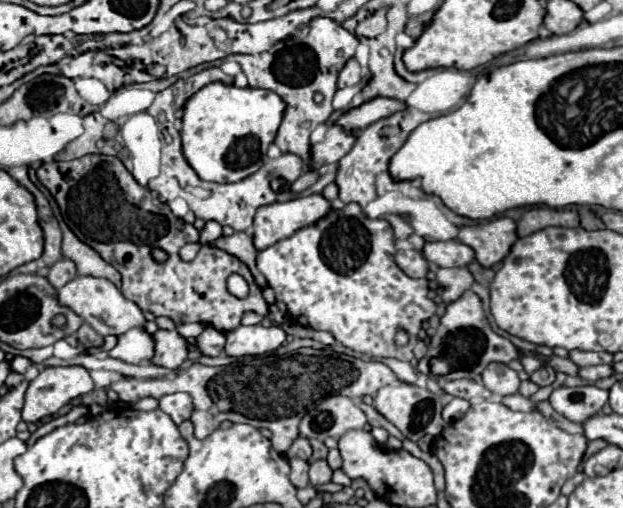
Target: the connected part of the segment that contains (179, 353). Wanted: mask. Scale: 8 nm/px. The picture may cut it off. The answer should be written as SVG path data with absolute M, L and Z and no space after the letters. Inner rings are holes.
M157 330L151 334L155 342L155 354L151 358L153 364L163 368L179 368L183 360L187 360L187 342L177 330Z

